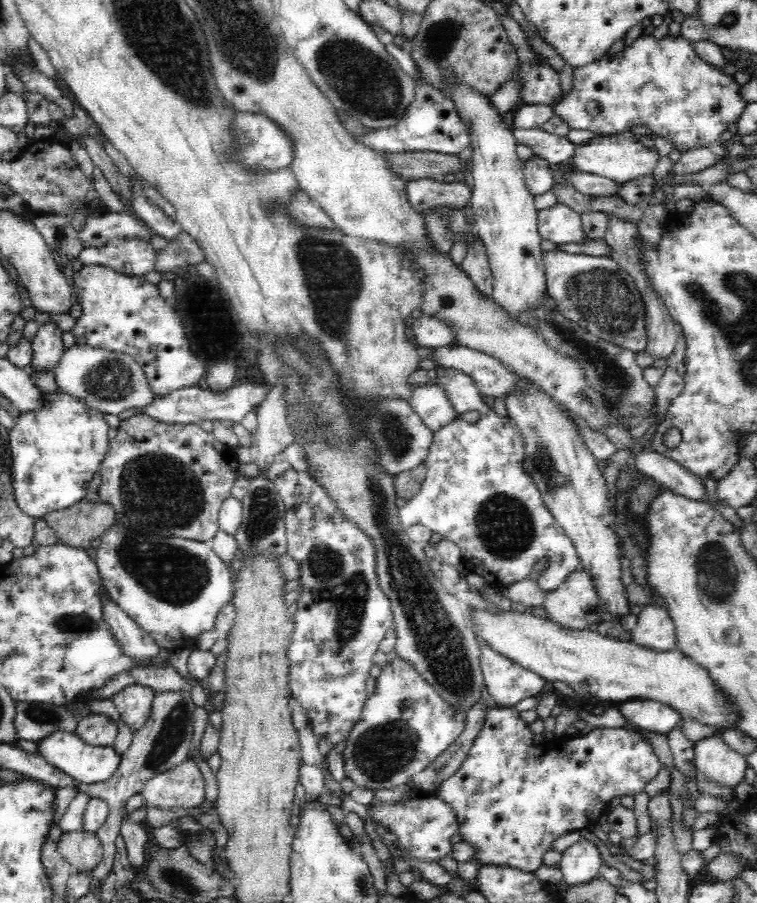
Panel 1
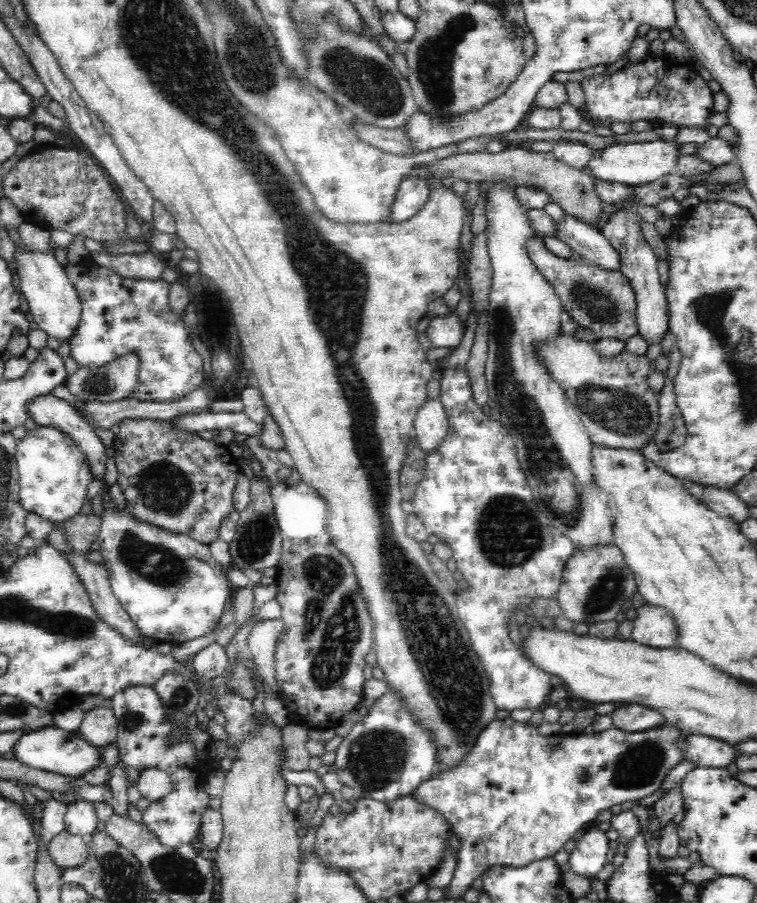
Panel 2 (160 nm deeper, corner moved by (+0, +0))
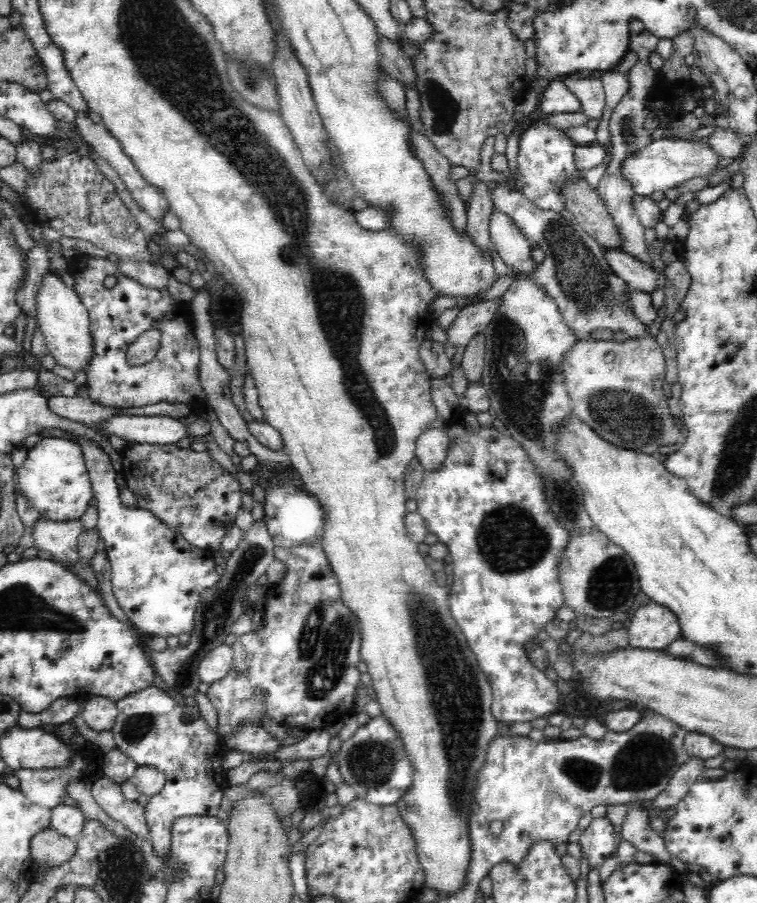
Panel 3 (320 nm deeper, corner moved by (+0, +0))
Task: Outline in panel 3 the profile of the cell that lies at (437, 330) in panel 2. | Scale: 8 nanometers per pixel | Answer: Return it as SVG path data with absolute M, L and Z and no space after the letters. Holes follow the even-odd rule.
M502 298L484 300L480 304L473 304L463 308L446 334L448 342L456 346L456 353L450 361L452 372L460 367L464 348L478 335L485 333L493 316L502 308Z

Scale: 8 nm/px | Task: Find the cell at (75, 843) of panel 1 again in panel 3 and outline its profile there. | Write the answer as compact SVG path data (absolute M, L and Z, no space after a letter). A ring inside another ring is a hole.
M46 828L30 838L30 859L34 867L60 866L76 852L76 840Z

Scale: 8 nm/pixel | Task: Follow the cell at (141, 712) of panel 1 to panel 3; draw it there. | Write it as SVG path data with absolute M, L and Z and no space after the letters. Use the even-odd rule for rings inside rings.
M159 683L129 694L117 700L116 704L119 713L112 728L116 747L122 750L124 755L131 757L138 767L152 766L165 775L165 786L162 791L151 796L145 807L153 851L158 856L164 856L170 850L169 829L175 819L216 817L220 813L224 789L230 786L227 780L228 771L222 765L227 750L216 730L212 730L203 719L197 706L175 701Z

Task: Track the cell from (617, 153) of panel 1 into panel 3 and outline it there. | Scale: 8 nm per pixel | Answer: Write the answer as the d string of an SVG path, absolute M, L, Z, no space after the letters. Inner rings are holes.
M657 139L626 157L621 164L621 174L631 182L636 195L650 197L657 190L680 186L682 181L713 175L719 169L721 157L700 140Z

